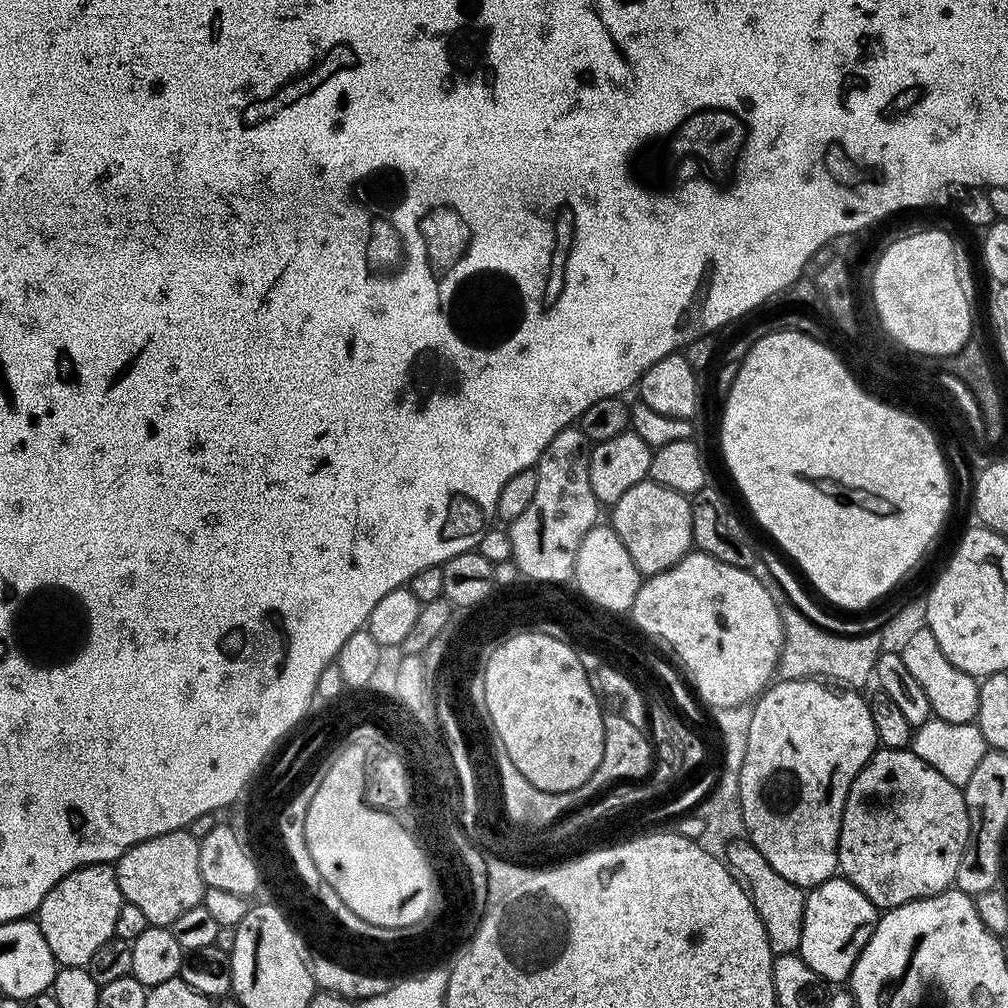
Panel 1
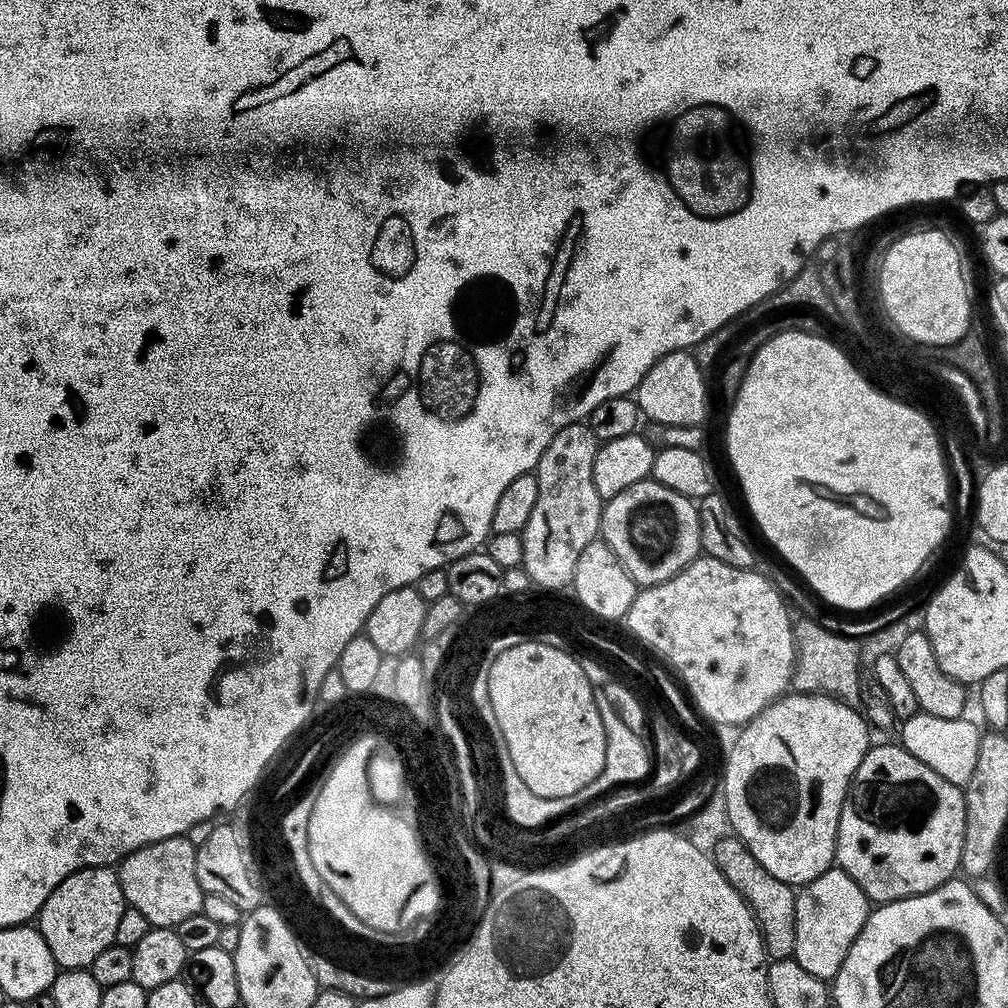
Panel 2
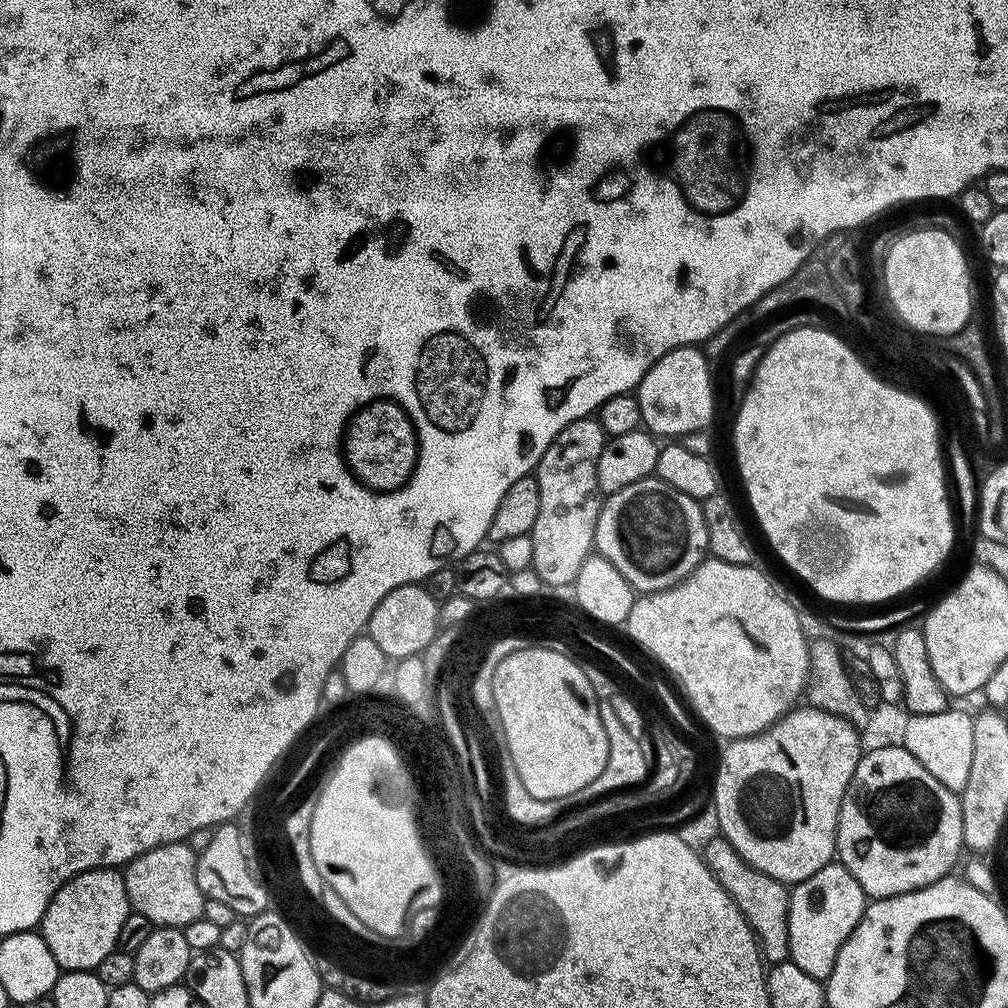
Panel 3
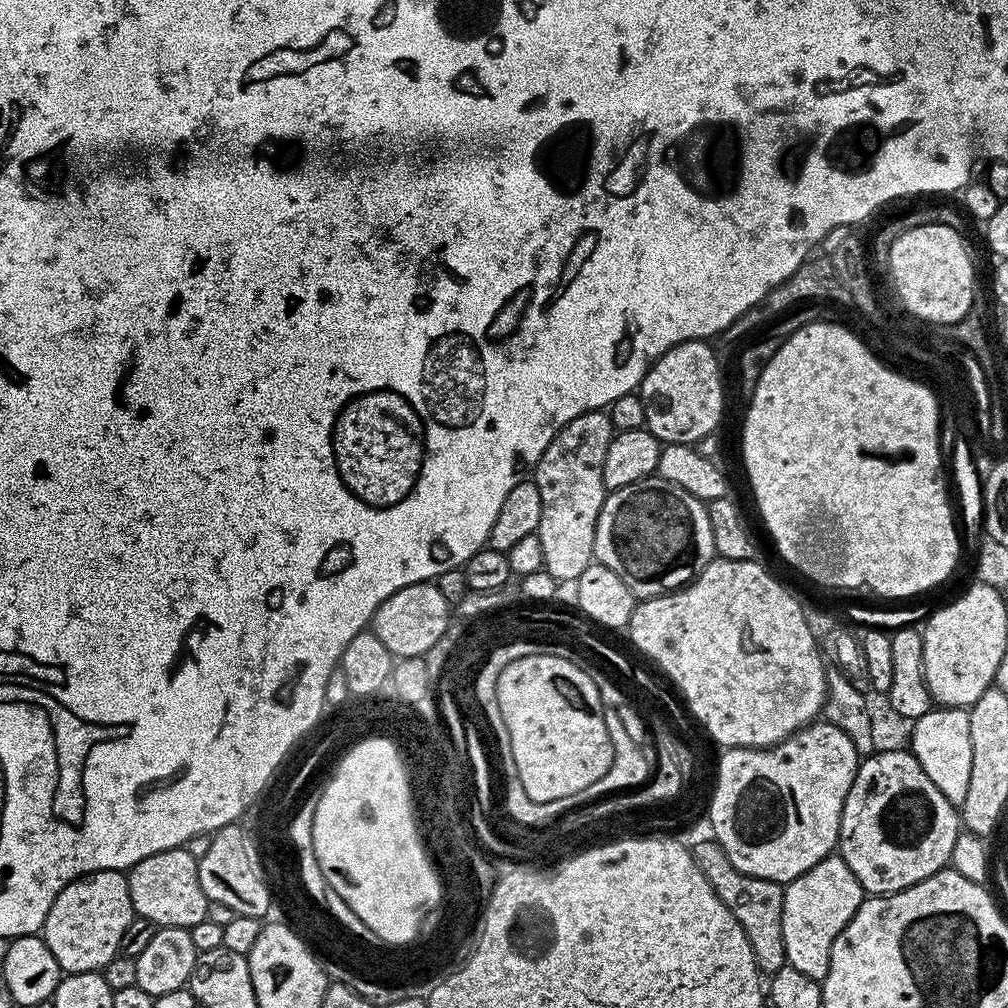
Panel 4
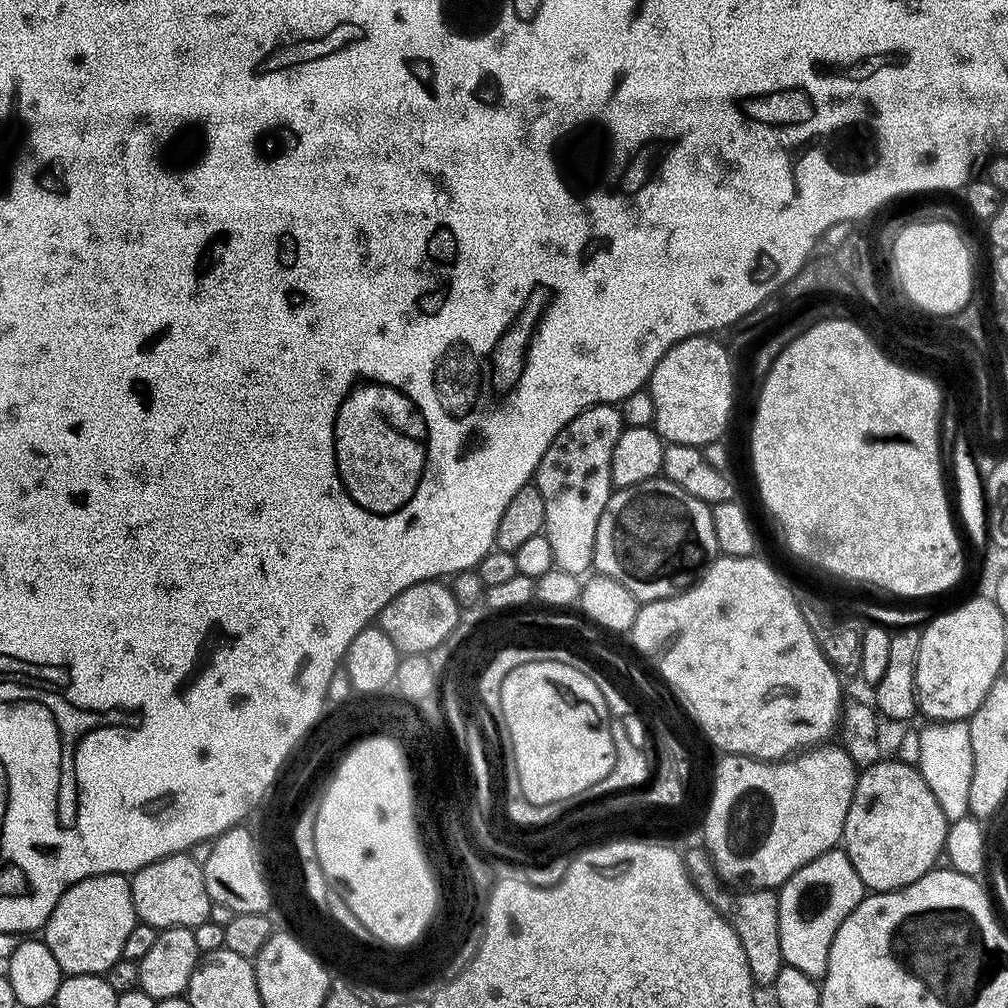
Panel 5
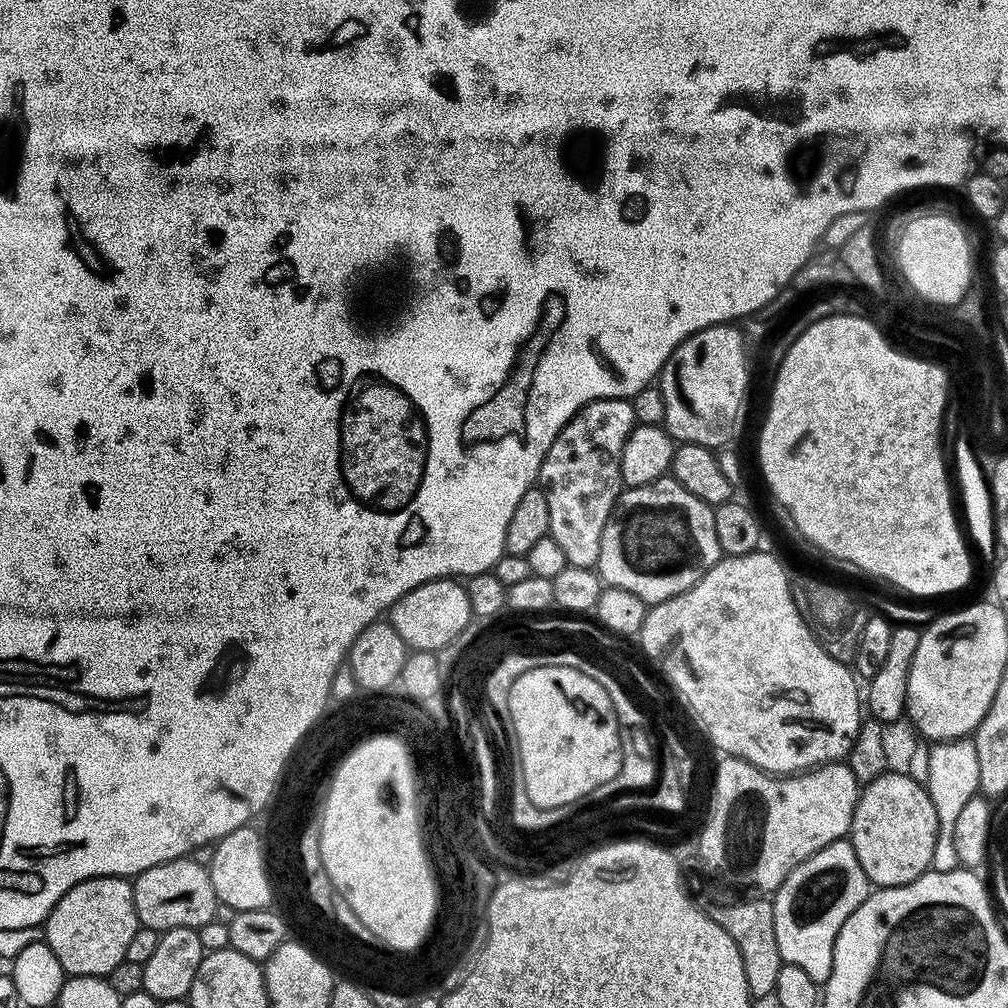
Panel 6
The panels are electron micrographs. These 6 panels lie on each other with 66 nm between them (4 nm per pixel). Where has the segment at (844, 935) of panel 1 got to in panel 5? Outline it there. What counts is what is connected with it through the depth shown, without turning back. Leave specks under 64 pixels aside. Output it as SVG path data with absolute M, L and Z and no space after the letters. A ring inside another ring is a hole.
M843 850L824 852L814 862L802 866L778 889L780 905L778 906L778 930L782 938L782 958L787 967L802 970L802 974L822 978L828 969L830 946L834 942L834 934L838 934L838 926L846 922L846 918L860 903L864 901L866 889L862 878L858 878L858 870L850 862L848 853Z

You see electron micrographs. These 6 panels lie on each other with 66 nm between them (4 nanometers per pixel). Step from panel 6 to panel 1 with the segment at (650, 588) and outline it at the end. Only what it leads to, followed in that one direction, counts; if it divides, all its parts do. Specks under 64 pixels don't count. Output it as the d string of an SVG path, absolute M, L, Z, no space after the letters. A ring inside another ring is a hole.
M650 478L630 486L618 502L611 505L610 526L622 538L622 546L634 558L634 566L641 577L656 576L659 572L670 570L683 556L693 551L692 542L692 505L689 497L655 484Z

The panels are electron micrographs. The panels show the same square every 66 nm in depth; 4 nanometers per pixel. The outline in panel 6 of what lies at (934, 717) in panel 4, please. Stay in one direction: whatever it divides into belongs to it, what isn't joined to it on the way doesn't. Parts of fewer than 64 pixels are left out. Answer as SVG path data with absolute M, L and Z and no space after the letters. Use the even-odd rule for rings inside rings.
M973 739L937 741L930 747L930 767L926 787L934 802L935 814L938 815L938 840L935 842L933 871L948 873L959 867L959 861L954 846L954 825L961 810L974 795L979 793L980 775L978 774L978 752Z

